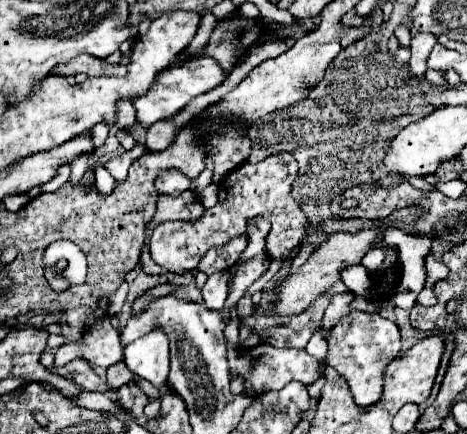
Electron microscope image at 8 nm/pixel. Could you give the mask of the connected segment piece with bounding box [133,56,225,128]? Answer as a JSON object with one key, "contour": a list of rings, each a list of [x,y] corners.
{"contour":[[[193,58],[189,62],[185,62],[183,66],[169,66],[167,70],[161,70],[159,76],[155,78],[155,84],[151,86],[151,90],[147,90],[147,94],[139,96],[133,100],[135,104],[135,116],[137,122],[143,128],[149,128],[151,124],[159,122],[159,120],[167,120],[173,118],[179,110],[183,110],[195,96],[209,92],[211,88],[219,86],[225,80],[225,72],[223,68],[215,62],[213,58]]]}

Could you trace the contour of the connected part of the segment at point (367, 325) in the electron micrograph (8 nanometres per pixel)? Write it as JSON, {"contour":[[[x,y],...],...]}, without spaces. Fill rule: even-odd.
{"contour":[[[351,310],[345,318],[337,320],[327,336],[327,356],[323,364],[333,366],[349,384],[353,400],[359,408],[367,410],[377,404],[383,394],[383,374],[393,358],[397,358],[401,348],[401,336],[395,322],[381,318],[379,314],[369,314],[361,310]]]}

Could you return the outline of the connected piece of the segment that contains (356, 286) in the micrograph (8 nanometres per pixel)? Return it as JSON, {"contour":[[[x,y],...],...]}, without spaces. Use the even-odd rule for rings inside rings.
{"contour":[[[361,264],[347,266],[347,270],[341,272],[341,282],[357,296],[369,296],[373,290],[373,282]]]}

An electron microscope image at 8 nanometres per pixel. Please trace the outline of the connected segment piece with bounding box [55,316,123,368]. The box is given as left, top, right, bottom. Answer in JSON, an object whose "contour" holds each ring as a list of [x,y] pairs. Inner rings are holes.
{"contour":[[[109,316],[97,320],[77,342],[65,344],[55,352],[55,366],[63,366],[73,358],[83,358],[91,366],[109,368],[123,358],[119,332],[113,328]]]}

